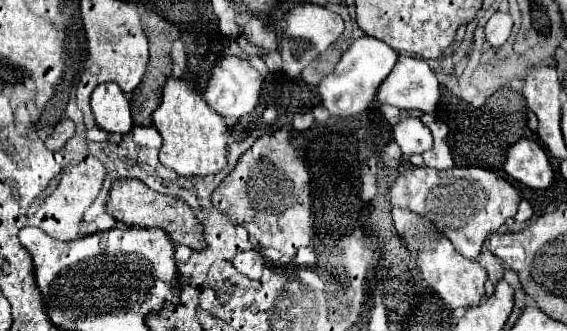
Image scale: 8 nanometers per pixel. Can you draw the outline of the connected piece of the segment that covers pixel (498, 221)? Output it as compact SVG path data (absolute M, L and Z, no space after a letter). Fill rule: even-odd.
M471 166L471 168L415 168L397 178L391 188L391 204L409 208L423 218L431 220L461 252L465 258L475 260L489 234L497 232L509 218L515 216L519 206L519 192L495 172Z

